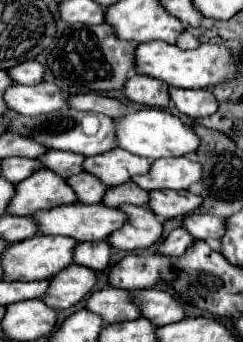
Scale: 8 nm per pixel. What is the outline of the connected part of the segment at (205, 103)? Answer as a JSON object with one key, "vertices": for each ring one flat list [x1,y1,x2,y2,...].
{"vertices":[[169,88,169,96,173,104,177,106,177,110,185,116,201,118,201,116,211,116,217,112,217,100,205,88,197,88,197,90]]}

